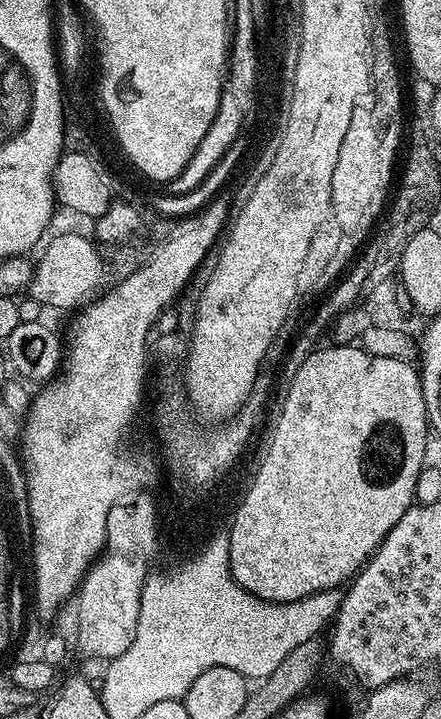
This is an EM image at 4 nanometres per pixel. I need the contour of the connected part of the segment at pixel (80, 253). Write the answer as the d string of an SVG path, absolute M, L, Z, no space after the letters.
M64 232L43 245L44 257L35 261L33 278L26 289L31 299L43 304L48 310L52 308L79 310L84 305L92 303L102 288L97 283L97 277L105 261L100 257L101 249L88 236L87 238L79 236L76 232Z

